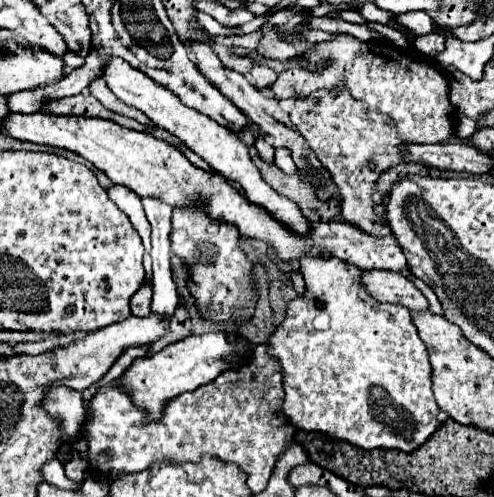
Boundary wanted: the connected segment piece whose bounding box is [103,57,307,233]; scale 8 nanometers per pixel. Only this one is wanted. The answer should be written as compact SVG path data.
M105 57L103 79L107 81L107 87L113 91L113 95L117 99L121 99L125 105L131 105L131 107L143 111L157 127L167 129L169 133L179 137L193 153L197 153L201 159L205 159L215 171L223 173L229 181L241 183L241 187L251 203L271 211L271 215L275 215L275 219L279 219L281 223L287 223L287 227L291 227L293 231L297 231L297 233L307 231L307 219L303 217L299 207L293 201L289 201L287 197L279 195L273 187L269 187L261 179L261 173L253 165L247 147L237 139L237 135L233 135L233 131L227 131L227 127L219 127L219 123L215 123L207 115L183 105L177 95L167 91L167 87L159 87L159 83L155 83L153 79L147 79L147 75L143 75L141 71L135 71L135 67L131 67L129 63L123 63L123 59Z

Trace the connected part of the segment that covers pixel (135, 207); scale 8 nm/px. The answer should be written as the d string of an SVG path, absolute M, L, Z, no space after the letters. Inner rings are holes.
M117 185L115 187L109 187L107 191L109 191L111 199L115 199L115 205L121 207L129 215L129 221L133 223L135 231L143 239L145 251L149 253L151 251L151 227L147 223L147 217L143 215L141 197L137 197L135 193L131 193L127 187L117 187Z

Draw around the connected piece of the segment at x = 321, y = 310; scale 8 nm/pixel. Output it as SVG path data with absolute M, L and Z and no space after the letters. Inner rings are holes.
M303 257L301 273L307 283L307 293L289 303L285 321L279 323L269 339L269 351L281 363L285 373L283 413L301 431L321 433L327 435L327 439L343 439L365 451L415 451L439 427L439 405L431 391L431 363L427 359L427 349L411 323L409 309L403 305L379 303L369 297L369 293L359 287L361 269L339 259Z

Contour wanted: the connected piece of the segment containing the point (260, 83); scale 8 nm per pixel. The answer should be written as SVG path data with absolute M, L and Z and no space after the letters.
M253 63L251 75L253 75L253 81L255 81L255 85L257 85L259 89L271 85L271 83L277 79L275 71L273 71L269 65L265 65L265 63Z

